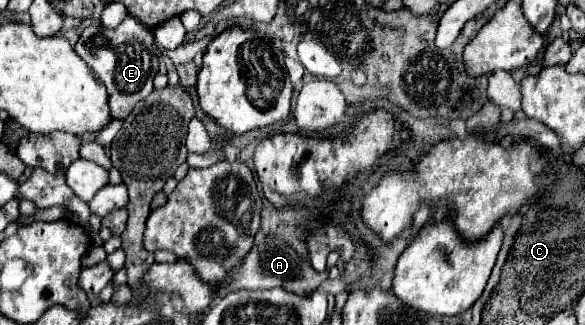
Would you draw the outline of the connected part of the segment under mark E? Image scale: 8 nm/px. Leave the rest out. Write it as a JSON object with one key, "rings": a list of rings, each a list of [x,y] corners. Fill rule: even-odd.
{"rings":[[[125,17],[125,21],[117,29],[95,25],[83,29],[75,51],[79,57],[85,59],[85,63],[89,63],[97,79],[103,81],[103,85],[107,87],[111,119],[125,119],[133,111],[137,101],[145,99],[153,91],[153,79],[159,71],[155,39],[151,29],[145,29],[137,19]]]}

